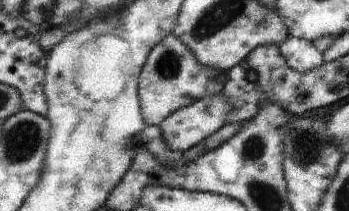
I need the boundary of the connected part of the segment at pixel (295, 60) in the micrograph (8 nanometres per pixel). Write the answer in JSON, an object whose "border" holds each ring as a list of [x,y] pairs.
{"border":[[[288,35],[279,45],[287,66],[297,72],[311,72],[324,63],[323,55],[313,43]]]}

